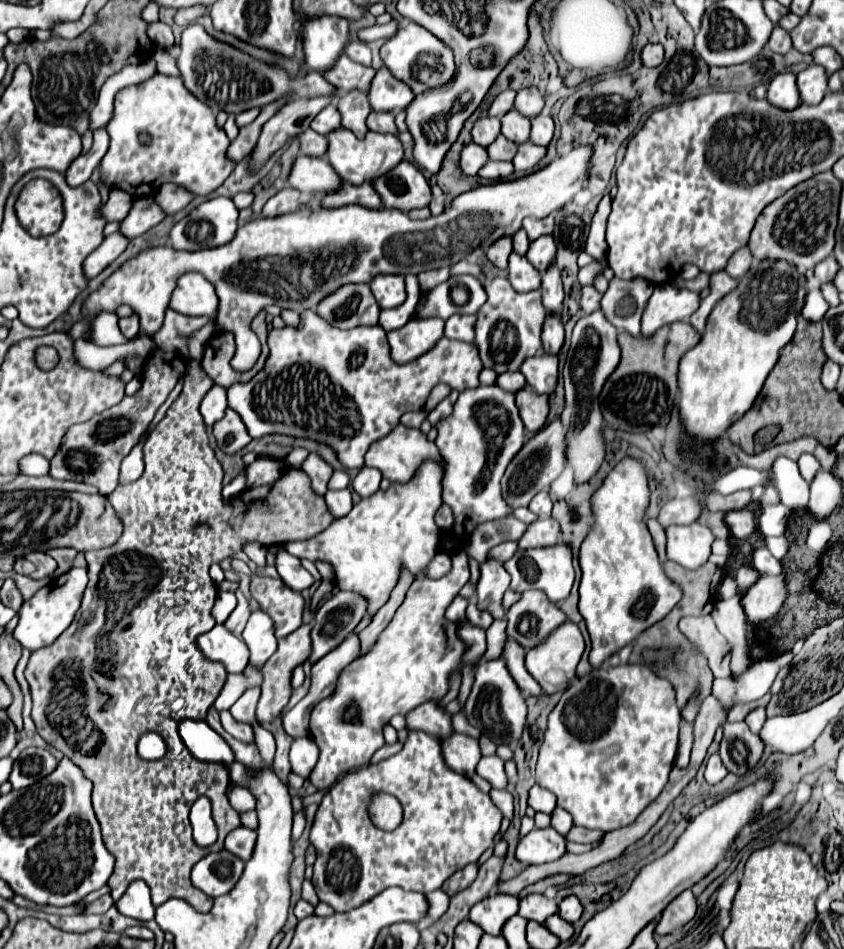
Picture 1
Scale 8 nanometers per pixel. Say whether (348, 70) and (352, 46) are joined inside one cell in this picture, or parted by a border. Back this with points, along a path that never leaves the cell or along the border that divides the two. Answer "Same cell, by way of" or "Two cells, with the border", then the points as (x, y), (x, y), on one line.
Two cells, with the border (344, 54), (348, 55), (353, 61), (355, 61), (355, 63), (364, 65), (365, 67), (372, 66)

